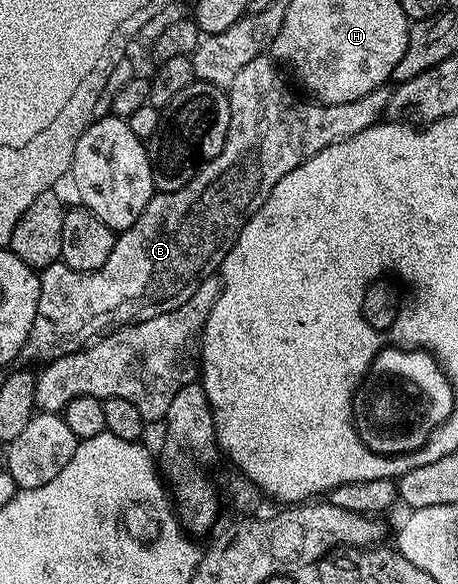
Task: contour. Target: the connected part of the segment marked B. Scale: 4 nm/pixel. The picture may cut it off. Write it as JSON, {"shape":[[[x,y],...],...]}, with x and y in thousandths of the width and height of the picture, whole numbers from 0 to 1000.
{"shape":[[[583,92],[552,99],[544,113],[533,113],[517,125],[517,134],[509,134],[502,151],[493,152],[504,200],[483,264],[452,276],[415,312],[395,318],[395,325],[341,329],[299,373],[299,380],[253,402],[247,435],[238,435],[238,443],[229,455],[221,455],[221,462],[170,466],[135,449],[122,449],[83,467],[87,510],[81,515],[81,538],[68,570],[48,596],[50,616],[55,613],[109,620],[175,603],[192,589],[249,568],[271,555],[323,548],[343,538],[386,531],[386,524],[413,517],[413,510],[421,510],[421,503],[454,471],[452,457],[461,450],[469,450],[469,455],[485,454],[498,428],[539,385],[539,375],[574,361],[596,318],[605,318],[605,312],[622,305],[622,298],[631,298],[675,271],[701,264],[710,250],[727,250],[753,236],[771,236],[771,229],[788,229],[788,223],[806,223],[817,212],[830,211],[854,166],[856,152],[838,147],[771,175],[699,178],[686,170],[664,168],[642,149],[635,152],[618,139],[616,128],[620,125],[605,115],[603,104]]]}

